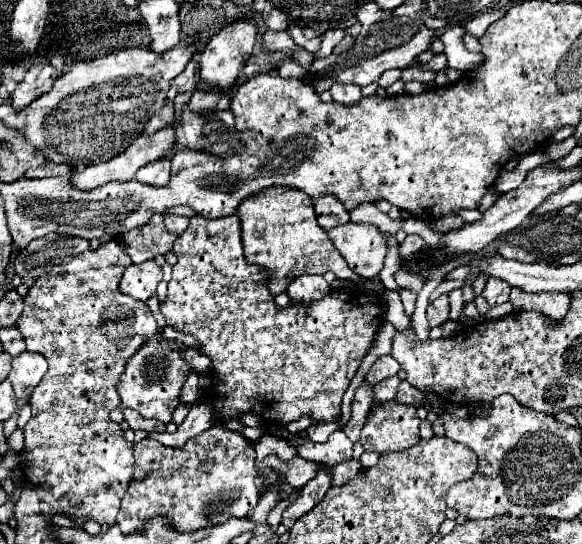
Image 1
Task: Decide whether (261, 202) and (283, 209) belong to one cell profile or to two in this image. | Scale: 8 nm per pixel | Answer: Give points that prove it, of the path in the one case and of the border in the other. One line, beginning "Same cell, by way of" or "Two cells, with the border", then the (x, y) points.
Same cell, by way of (273, 202)

